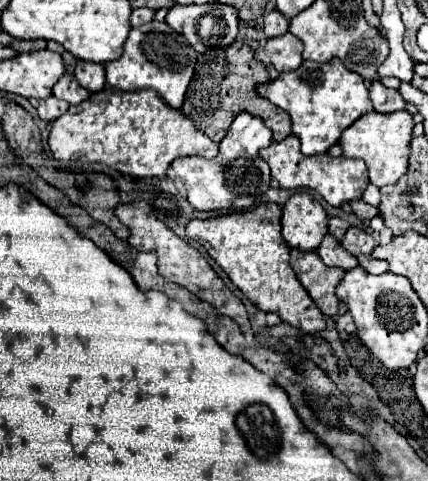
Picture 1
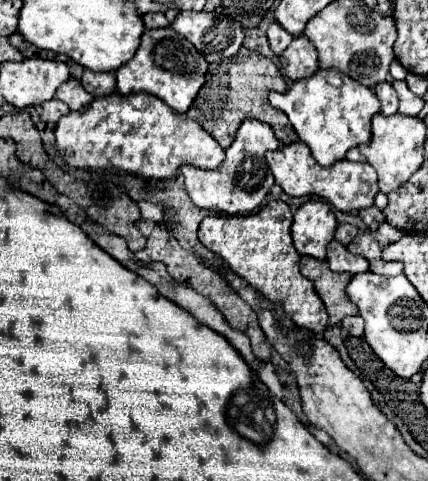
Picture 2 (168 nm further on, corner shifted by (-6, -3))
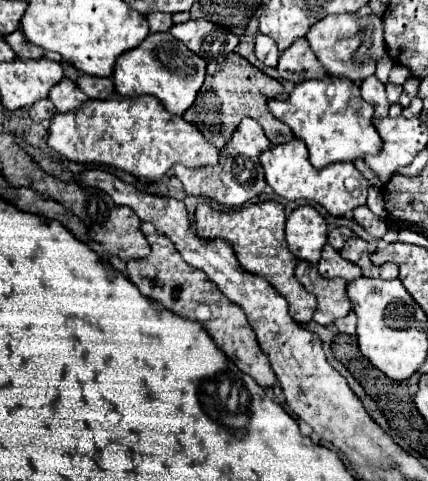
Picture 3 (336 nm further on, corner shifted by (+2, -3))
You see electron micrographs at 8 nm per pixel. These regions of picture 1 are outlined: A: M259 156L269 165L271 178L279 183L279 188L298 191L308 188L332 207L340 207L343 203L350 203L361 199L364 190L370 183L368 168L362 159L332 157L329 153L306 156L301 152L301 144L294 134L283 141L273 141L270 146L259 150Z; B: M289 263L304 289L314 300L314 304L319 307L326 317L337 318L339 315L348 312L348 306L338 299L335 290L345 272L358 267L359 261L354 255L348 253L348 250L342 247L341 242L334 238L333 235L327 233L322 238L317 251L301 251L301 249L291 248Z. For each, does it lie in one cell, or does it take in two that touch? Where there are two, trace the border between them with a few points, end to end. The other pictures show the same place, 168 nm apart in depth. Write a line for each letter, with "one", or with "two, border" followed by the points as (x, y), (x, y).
A: one
B: two, border (317, 251), (317, 255), (325, 264), (341, 268), (344, 272)

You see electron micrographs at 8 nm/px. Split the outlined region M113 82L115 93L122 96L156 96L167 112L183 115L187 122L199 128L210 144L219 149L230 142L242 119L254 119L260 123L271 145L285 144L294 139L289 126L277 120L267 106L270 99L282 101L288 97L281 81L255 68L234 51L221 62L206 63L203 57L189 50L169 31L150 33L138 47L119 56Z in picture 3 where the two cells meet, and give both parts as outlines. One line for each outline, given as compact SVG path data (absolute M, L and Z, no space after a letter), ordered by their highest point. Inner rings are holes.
M169 31L150 33L138 47L119 56L113 75L115 93L128 97L156 96L167 112L184 115L197 98L206 69L206 60L176 40Z
M232 51L221 62L207 63L204 83L192 107L184 112L183 117L199 128L206 140L219 149L230 142L232 134L242 119L254 119L260 123L271 145L285 144L294 139L293 132L289 126L277 120L269 112L267 102L270 99L286 100L288 95L281 81L266 75L248 60Z

